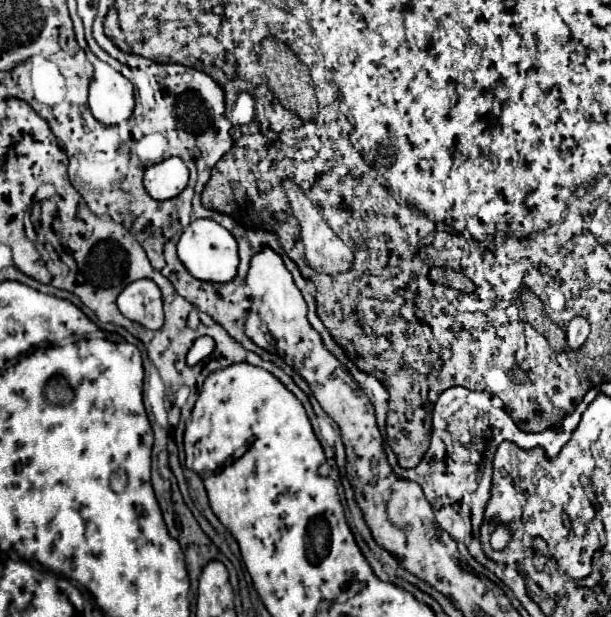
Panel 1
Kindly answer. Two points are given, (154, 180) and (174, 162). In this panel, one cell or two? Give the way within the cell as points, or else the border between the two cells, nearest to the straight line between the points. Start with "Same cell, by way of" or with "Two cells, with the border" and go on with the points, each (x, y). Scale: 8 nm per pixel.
Same cell, by way of (164, 173)

